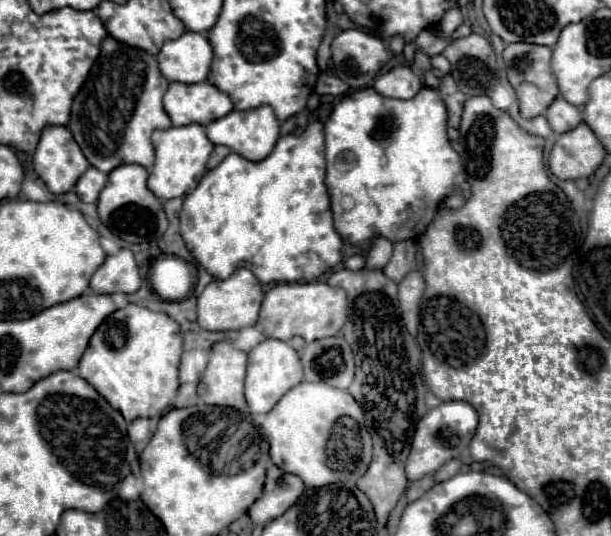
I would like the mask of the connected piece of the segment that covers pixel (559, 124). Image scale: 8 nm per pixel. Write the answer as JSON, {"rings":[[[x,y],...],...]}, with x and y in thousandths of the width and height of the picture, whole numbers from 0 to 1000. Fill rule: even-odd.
{"rings":[[[912,179],[905,187],[905,194],[895,201],[892,209],[892,220],[899,224],[899,235],[912,246],[912,250],[921,250],[928,243],[938,243],[941,235],[951,231],[951,209],[944,198],[935,198],[925,183]]]}

